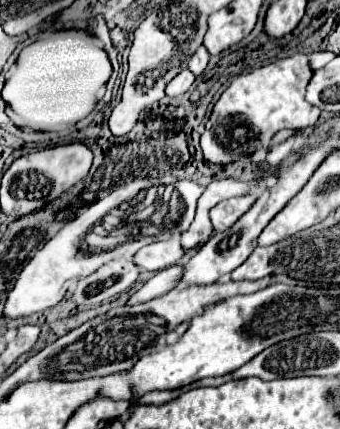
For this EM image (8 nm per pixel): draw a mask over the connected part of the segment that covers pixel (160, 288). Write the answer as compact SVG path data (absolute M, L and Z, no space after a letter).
M180 264L156 272L156 274L128 300L128 304L148 302L148 300L152 300L152 298L158 298L158 296L170 292L172 288L176 288L176 286L180 284L182 272L184 272L184 266L180 266Z

